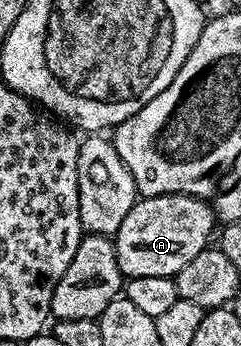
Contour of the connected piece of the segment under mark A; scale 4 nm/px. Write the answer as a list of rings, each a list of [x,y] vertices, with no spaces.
[[[186,192],[138,199],[119,226],[113,249],[122,277],[175,277],[195,254],[210,247],[209,235],[215,225],[214,209],[208,199],[189,196]]]

